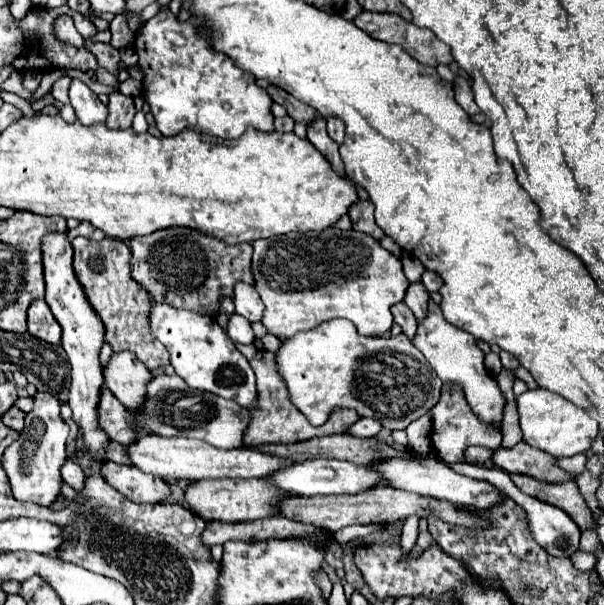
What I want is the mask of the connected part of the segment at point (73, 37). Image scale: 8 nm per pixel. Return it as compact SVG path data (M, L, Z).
M58 16L58 20L54 22L54 34L60 42L66 42L66 44L72 44L78 48L82 48L82 44L84 44L84 38L74 28L74 20L70 16Z

